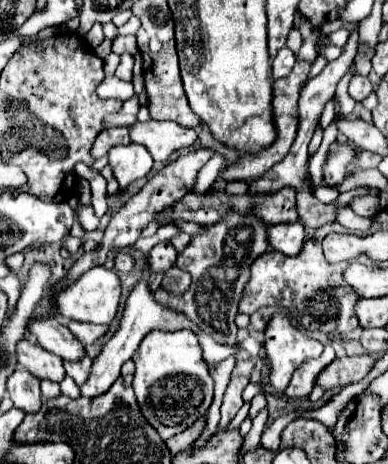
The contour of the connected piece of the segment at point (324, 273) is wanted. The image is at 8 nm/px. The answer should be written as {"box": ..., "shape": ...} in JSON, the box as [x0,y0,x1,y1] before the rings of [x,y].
{"box":[239,225,359,337],"shape":[[[329,225],[317,229],[311,237],[307,237],[303,249],[295,257],[287,257],[279,251],[265,251],[259,255],[253,265],[251,265],[251,277],[243,289],[241,301],[239,301],[239,311],[241,313],[255,313],[255,307],[267,307],[267,305],[277,305],[285,311],[297,313],[299,325],[311,331],[327,333],[327,335],[339,335],[345,337],[353,333],[359,323],[355,321],[355,293],[343,285],[343,269],[349,265],[345,263],[335,263],[331,265],[325,255],[323,255],[323,239],[329,233]]]}

